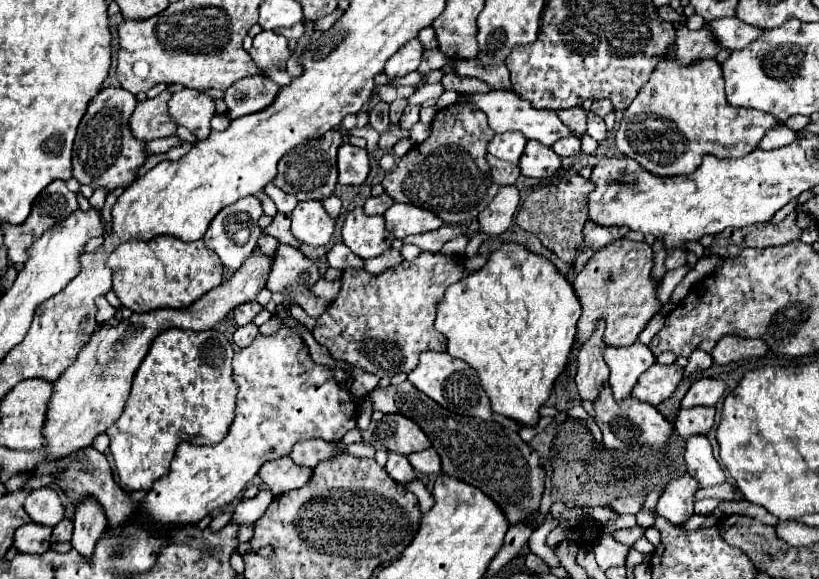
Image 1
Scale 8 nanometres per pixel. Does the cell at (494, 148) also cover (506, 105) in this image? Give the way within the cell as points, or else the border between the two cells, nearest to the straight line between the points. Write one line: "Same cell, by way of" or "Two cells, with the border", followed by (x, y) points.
Two cells, with the border (495, 134), (504, 134), (504, 132), (518, 131), (521, 132), (527, 138), (527, 141)

